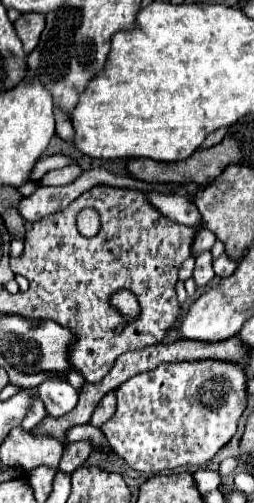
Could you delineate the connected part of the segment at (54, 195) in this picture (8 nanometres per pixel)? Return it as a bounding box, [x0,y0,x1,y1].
[18,169,118,221]

